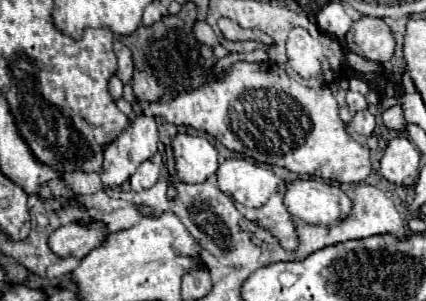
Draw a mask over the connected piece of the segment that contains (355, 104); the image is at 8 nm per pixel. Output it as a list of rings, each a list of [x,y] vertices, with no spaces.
[[[348,90],[348,94],[346,94],[346,106],[348,106],[350,114],[356,114],[356,112],[366,110],[368,108],[368,102],[366,102],[366,98],[360,92]]]

